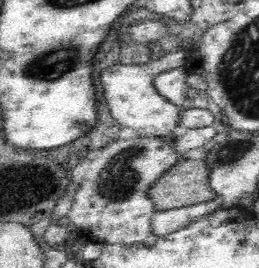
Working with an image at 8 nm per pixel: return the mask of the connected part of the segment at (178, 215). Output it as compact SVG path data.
M217 195L215 200L205 202L205 204L157 211L151 222L153 223L151 233L160 237L177 232L179 229L191 224L191 222L213 214L223 203L223 197Z

